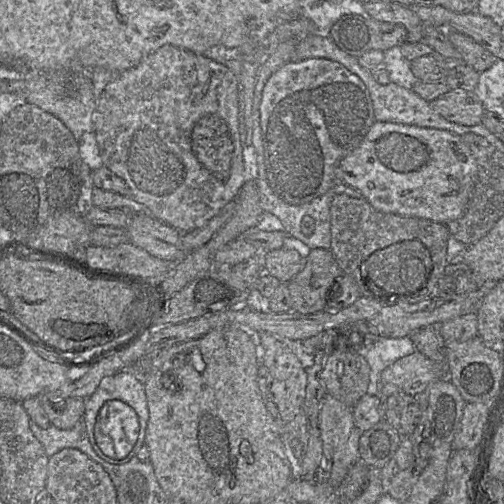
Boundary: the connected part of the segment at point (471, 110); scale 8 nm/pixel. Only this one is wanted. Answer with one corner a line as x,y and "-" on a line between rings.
455,89
430,102
435,113
447,121
475,126
481,124
484,107
474,91

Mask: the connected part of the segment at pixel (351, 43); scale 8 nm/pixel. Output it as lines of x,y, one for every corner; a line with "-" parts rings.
347,14
332,26
329,36
342,51
359,58
369,50
384,52
405,43
407,31
399,24
381,22
358,14

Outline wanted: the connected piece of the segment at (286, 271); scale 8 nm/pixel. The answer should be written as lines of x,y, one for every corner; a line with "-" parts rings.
282,247
264,254
264,272
289,283
303,269
305,260
298,251

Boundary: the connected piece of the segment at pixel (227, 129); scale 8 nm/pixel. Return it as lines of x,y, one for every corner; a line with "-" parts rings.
164,45
137,66
114,75
94,112
94,133
103,165
126,182
131,197
145,205
151,216
186,233
217,215
245,183
239,112
238,80
227,66
205,55

